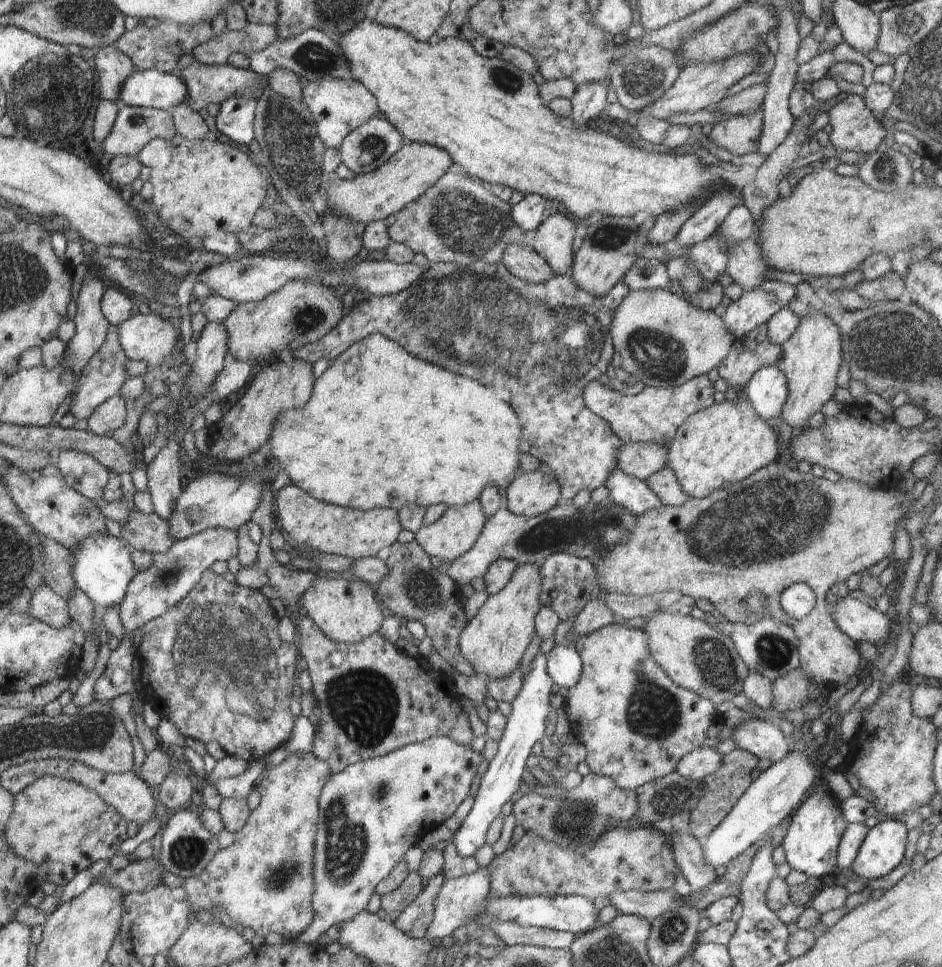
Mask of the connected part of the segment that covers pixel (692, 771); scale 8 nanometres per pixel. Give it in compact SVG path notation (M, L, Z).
M716 748L692 749L692 752L678 760L674 771L688 780L700 782L718 770L722 757Z

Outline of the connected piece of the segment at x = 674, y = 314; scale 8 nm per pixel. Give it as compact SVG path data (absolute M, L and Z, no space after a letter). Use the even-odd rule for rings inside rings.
M660 289L628 292L616 309L610 336L615 351L622 357L623 369L633 374L637 381L656 388L672 388L697 376L706 375L726 358L735 341L732 331L714 311L691 306L686 299Z

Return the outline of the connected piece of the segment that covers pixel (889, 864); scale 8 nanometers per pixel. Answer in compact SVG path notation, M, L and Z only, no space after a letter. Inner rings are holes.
M881 816L879 823L868 831L852 863L850 869L856 874L856 878L869 881L890 874L904 860L907 834L908 830L902 821Z

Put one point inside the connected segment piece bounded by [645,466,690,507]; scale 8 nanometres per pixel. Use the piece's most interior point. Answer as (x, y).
(664, 483)

